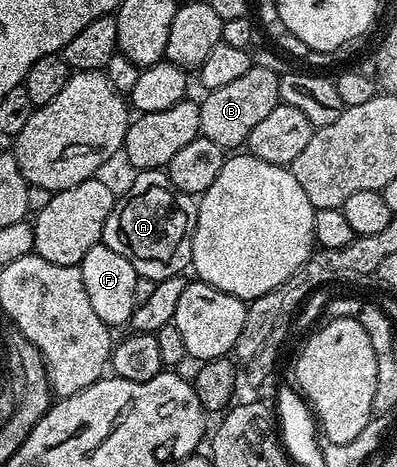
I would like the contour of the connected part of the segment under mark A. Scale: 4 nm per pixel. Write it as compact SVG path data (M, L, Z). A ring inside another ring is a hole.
M163 170L141 171L133 176L132 184L106 217L103 243L114 253L122 253L137 275L150 277L157 284L166 277L184 275L192 262L197 200L177 189Z

